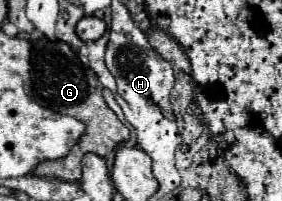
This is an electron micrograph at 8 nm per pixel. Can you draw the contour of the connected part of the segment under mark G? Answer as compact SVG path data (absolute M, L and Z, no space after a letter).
M47 42L47 46L35 44L31 56L31 78L33 78L35 100L41 106L51 108L59 114L73 116L87 126L85 136L73 146L69 156L61 160L41 162L33 170L33 174L41 174L41 178L61 178L65 182L81 182L81 158L87 152L93 152L97 156L107 156L121 142L129 140L127 126L119 122L115 112L105 104L101 92L97 92L97 76L81 64L77 54L65 42Z

